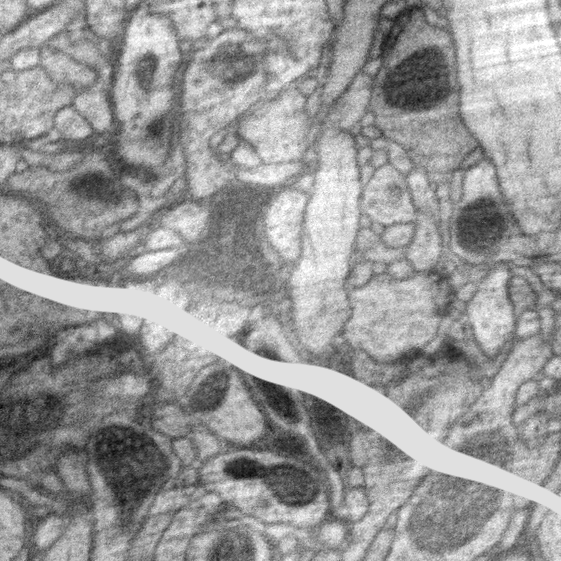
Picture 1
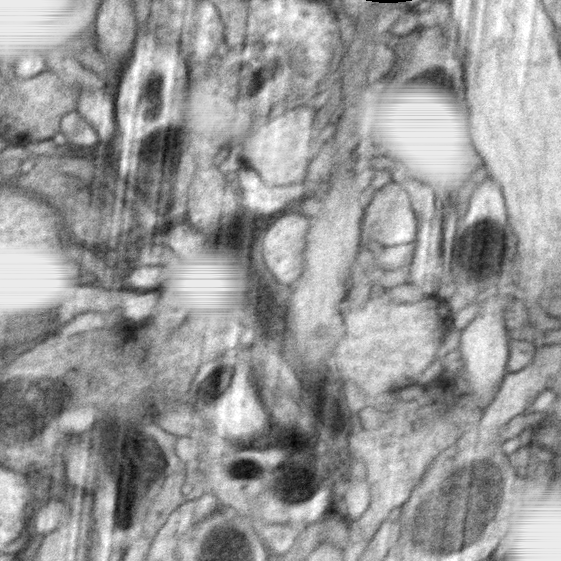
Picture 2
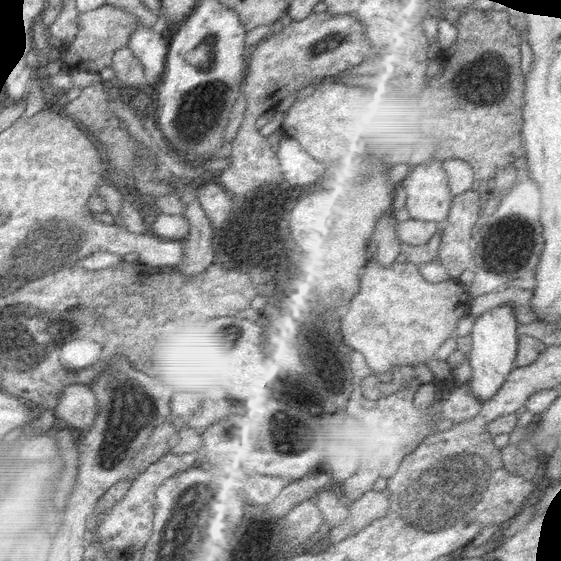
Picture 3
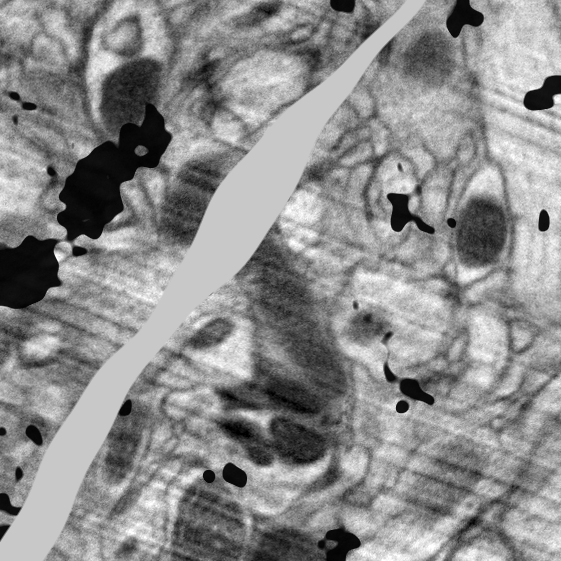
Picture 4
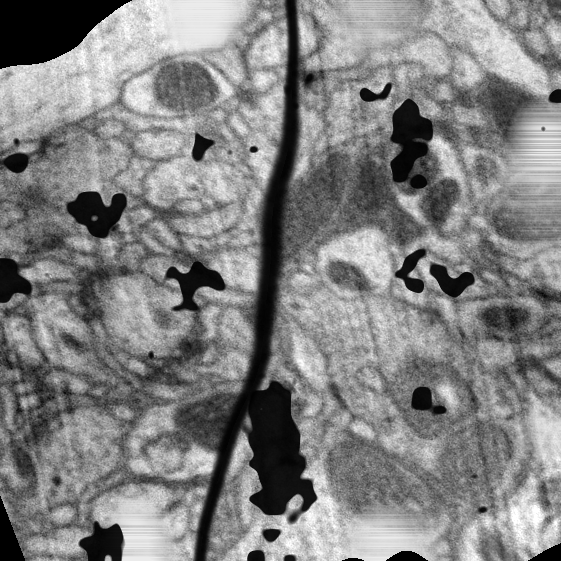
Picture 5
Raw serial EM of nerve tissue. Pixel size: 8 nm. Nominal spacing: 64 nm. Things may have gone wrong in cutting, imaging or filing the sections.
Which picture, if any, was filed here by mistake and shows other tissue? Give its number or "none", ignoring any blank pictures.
none

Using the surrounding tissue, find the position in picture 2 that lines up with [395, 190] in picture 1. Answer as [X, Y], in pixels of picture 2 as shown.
[399, 210]

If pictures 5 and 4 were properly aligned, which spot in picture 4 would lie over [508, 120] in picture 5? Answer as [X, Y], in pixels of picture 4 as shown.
[308, 540]

